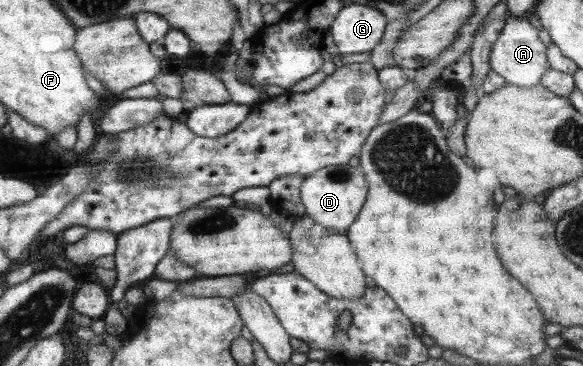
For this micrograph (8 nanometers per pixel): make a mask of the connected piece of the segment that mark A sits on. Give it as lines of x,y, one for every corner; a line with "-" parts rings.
508,16
501,35
496,39
490,53
490,66
501,74
508,84
520,88
532,88
542,83
543,76
550,71
551,63
546,60
546,46
538,36
538,30
528,22
528,18

